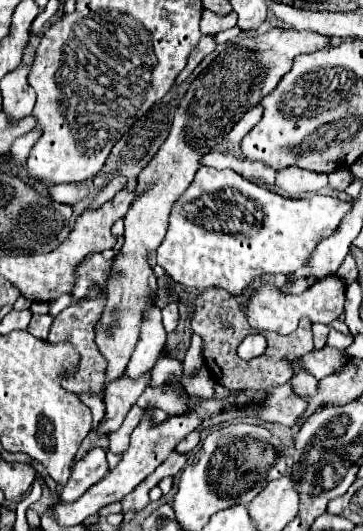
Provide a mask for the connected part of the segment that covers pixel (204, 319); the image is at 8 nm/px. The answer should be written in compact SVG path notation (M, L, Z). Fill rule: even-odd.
M206 289L202 291L196 299L194 299L194 311L192 311L192 331L198 333L202 337L202 355L208 363L212 363L212 367L216 367L216 375L218 375L218 383L230 391L246 391L246 389L270 389L274 385L282 385L288 383L292 379L292 365L290 361L306 355L308 351L312 351L312 329L310 329L310 321L302 319L298 329L290 335L276 335L276 333L268 333L268 353L250 359L250 361L242 361L236 355L236 347L240 345L240 341L254 333L256 329L252 329L246 321L246 315L240 311L240 300L244 300L244 305L248 303L247 296L230 295L226 293L226 289ZM228 323L230 327L224 329L222 325Z

